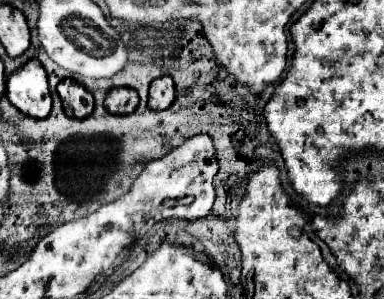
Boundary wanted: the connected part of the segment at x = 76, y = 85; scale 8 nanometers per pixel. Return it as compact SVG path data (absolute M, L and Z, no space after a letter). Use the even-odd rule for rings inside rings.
M66 78L58 84L58 94L62 98L62 104L64 104L64 112L72 118L86 118L92 114L94 110L94 98L92 94L86 90L84 84L72 80L72 78Z

